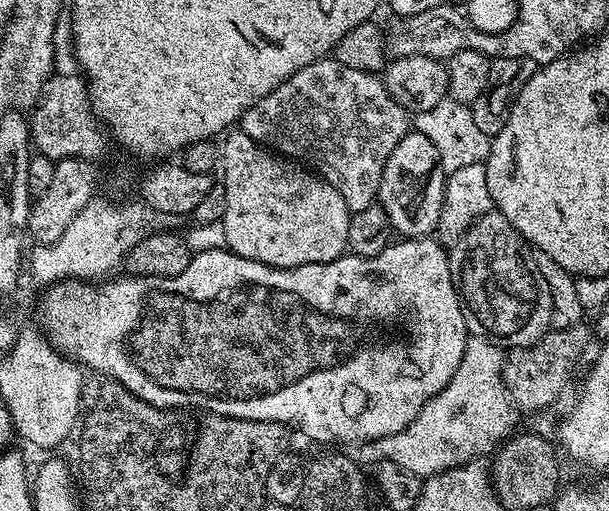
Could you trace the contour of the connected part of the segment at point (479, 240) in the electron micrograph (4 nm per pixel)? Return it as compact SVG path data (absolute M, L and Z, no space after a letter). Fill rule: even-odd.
M497 209L480 216L448 251L450 272L458 299L462 302L462 312L466 329L470 335L493 339L503 349L530 347L542 335L551 330L553 301L549 286L537 272L531 259L531 252L525 239Z

